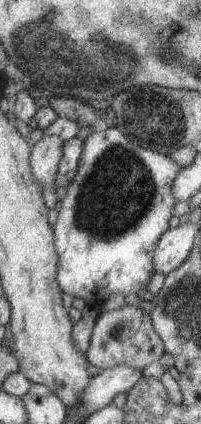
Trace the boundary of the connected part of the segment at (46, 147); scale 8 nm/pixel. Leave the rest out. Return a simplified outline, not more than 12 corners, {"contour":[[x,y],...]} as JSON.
{"contour":[[43,136],[32,143],[30,168],[54,209],[56,174],[64,139]]}

